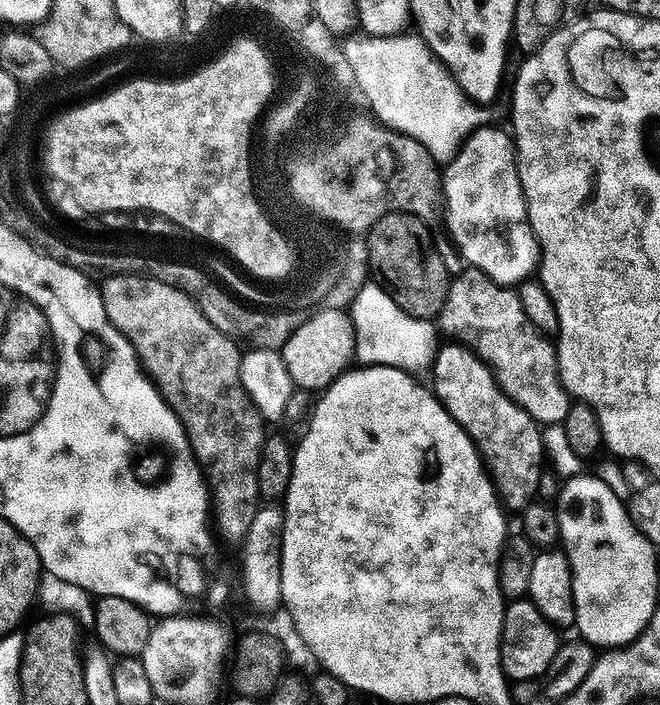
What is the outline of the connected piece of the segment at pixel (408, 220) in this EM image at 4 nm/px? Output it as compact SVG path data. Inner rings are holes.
M403 212L388 215L379 227L366 234L371 275L394 298L394 302L406 310L406 314L423 320L439 317L450 283L450 269L444 265L434 240L432 244L432 232L428 228L431 227L425 221Z

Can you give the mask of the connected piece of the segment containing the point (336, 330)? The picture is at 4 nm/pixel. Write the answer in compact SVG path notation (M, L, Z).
M329 306L315 312L308 321L296 327L279 353L286 362L293 385L306 392L319 393L331 386L343 372L349 371L353 363L356 339L351 315L340 306Z

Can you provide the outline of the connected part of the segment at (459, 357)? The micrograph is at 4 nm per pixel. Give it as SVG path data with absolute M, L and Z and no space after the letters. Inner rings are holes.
M458 342L444 343L436 350L430 369L430 387L450 418L454 418L454 422L458 422L476 443L501 505L508 510L522 510L533 503L542 475L540 467L544 468L546 464L541 425L499 388L492 369L473 352Z

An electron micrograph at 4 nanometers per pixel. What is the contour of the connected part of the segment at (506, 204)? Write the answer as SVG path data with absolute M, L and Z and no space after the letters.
M477 127L456 157L447 161L442 172L442 204L446 209L446 220L448 216L447 235L463 263L485 272L496 284L519 286L537 271L540 247L536 245L536 236L528 221L528 207L516 169L516 142L505 129L504 132L500 128Z

